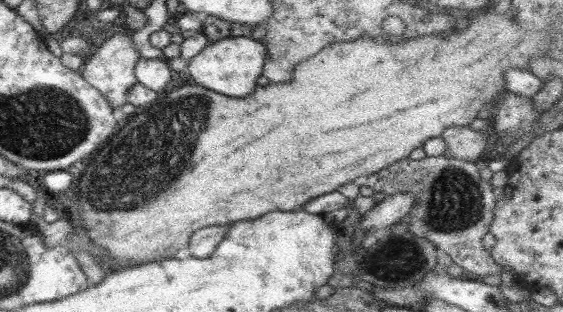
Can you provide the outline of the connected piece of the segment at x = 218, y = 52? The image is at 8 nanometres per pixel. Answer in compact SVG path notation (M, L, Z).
M245 37L225 38L208 43L198 55L188 61L189 75L204 89L231 98L251 95L258 87L257 79L265 66L266 49L261 43Z

